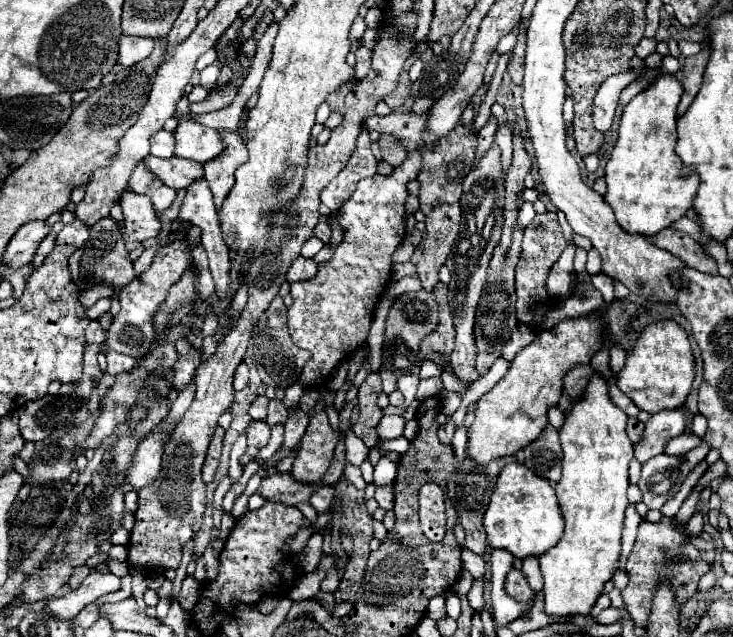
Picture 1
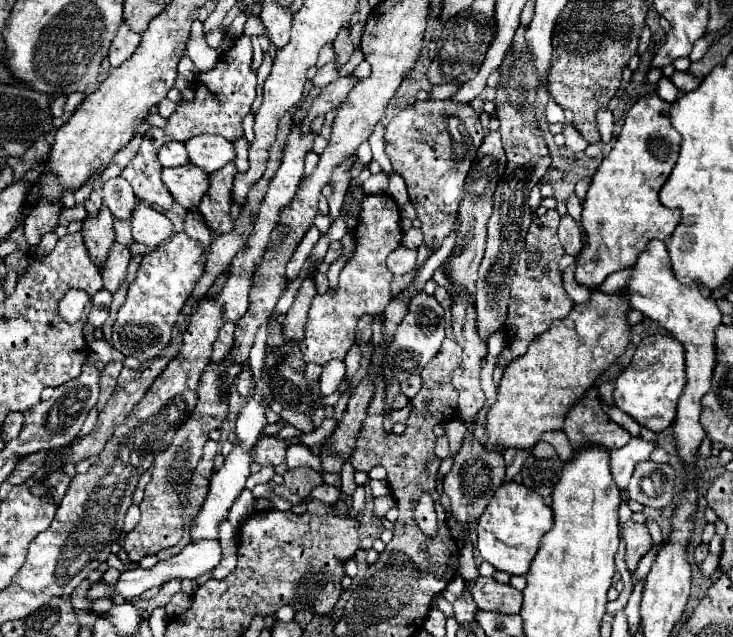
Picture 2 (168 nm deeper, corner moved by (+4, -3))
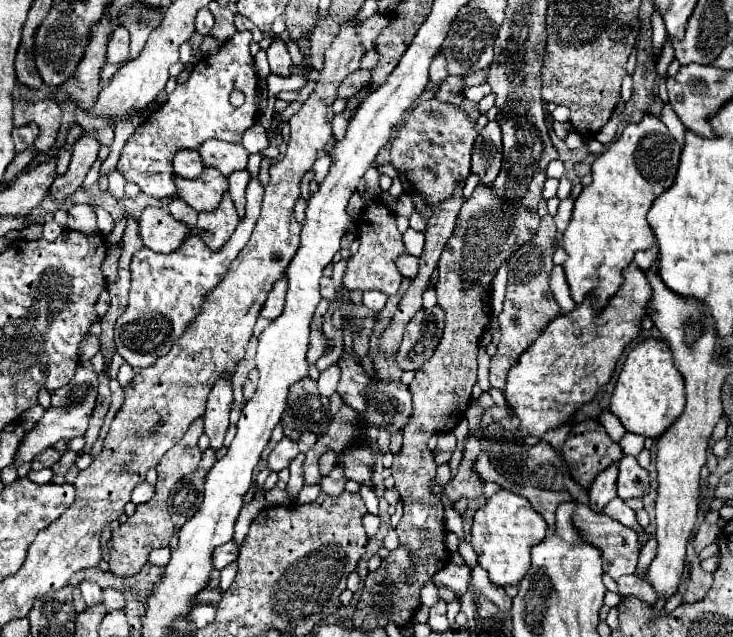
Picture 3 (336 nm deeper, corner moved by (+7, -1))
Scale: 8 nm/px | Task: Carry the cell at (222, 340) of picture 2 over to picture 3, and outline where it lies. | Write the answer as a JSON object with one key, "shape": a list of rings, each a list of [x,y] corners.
{"shape":[[[220,378],[212,392],[208,394],[208,404],[206,404],[206,414],[204,414],[204,434],[210,438],[210,448],[216,452],[222,448],[226,430],[230,426],[228,412],[232,404],[232,386],[228,380]]]}

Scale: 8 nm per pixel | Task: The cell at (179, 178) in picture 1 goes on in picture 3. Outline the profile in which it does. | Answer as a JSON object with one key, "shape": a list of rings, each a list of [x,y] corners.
{"shape":[[[206,168],[198,180],[184,180],[180,176],[174,180],[178,196],[186,200],[196,212],[212,212],[218,208],[224,192],[228,192],[228,178],[212,168]]]}

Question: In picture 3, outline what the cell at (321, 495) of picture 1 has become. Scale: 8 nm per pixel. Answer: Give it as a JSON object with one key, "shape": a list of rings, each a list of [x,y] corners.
{"shape":[[[334,468],[326,478],[322,478],[320,486],[322,486],[322,492],[326,492],[328,496],[340,496],[340,492],[344,490],[344,484],[346,484],[346,476],[344,476],[344,470],[342,468]]]}

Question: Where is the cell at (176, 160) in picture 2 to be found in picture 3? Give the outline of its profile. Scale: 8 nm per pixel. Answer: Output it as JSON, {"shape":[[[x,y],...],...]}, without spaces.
{"shape":[[[180,150],[174,156],[174,172],[186,180],[200,178],[204,172],[204,164],[202,164],[200,154],[196,150]]]}

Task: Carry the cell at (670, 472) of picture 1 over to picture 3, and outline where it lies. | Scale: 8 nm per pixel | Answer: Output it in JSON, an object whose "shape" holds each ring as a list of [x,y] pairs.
{"shape":[[[622,456],[618,462],[618,480],[616,480],[616,494],[622,500],[644,496],[650,490],[648,472],[638,466],[634,456]]]}

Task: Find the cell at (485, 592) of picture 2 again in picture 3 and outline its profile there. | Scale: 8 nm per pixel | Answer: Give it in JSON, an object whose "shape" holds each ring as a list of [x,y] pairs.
{"shape":[[[448,562],[444,570],[436,572],[436,576],[432,576],[434,584],[444,584],[448,588],[454,590],[454,594],[462,596],[468,590],[468,582],[470,582],[470,568],[466,564],[458,566],[454,562]]]}

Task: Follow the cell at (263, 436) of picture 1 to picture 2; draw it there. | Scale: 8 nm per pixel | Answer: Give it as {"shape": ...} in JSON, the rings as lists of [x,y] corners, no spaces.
{"shape":[[[261,436],[259,442],[255,444],[255,450],[251,450],[253,454],[253,462],[261,464],[261,466],[277,466],[285,460],[285,448],[289,442],[279,440],[277,436]]]}

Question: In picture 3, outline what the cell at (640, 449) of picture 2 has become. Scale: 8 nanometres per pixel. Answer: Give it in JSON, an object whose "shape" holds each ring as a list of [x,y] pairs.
{"shape":[[[612,464],[610,468],[606,468],[604,472],[600,472],[600,476],[596,476],[596,480],[590,486],[590,508],[594,512],[602,512],[602,508],[616,498],[616,476],[618,476],[618,464]]]}

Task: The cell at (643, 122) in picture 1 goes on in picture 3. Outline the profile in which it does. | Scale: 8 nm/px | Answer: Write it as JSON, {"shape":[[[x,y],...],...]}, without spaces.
{"shape":[[[644,114],[642,122],[638,124],[628,124],[624,132],[620,134],[620,138],[612,142],[610,148],[594,160],[592,184],[586,186],[582,194],[576,198],[570,224],[562,238],[562,248],[568,256],[562,266],[566,272],[568,286],[570,286],[570,296],[576,304],[580,304],[586,296],[590,296],[594,310],[602,310],[608,304],[608,300],[620,290],[622,270],[632,262],[634,254],[638,250],[646,250],[656,244],[654,232],[646,222],[646,214],[652,202],[674,184],[678,162],[680,162],[678,142],[670,136],[664,122],[650,114]]]}

